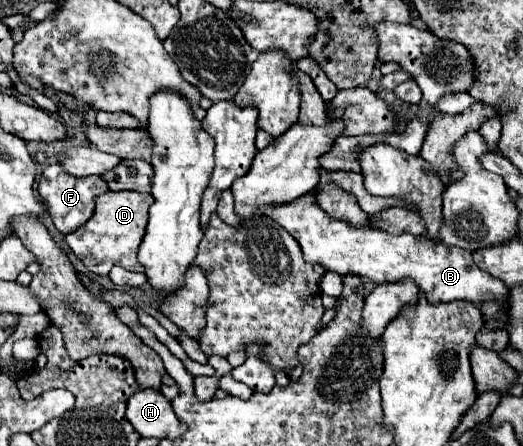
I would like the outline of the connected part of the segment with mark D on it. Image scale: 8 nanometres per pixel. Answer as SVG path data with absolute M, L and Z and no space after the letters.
M107 191L103 195L97 195L97 207L93 211L93 217L83 227L67 235L71 251L85 263L85 267L93 275L109 275L111 267L115 265L121 265L131 271L143 271L143 267L137 261L137 249L145 235L147 211L151 203L151 193Z

